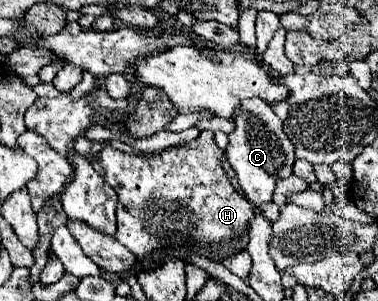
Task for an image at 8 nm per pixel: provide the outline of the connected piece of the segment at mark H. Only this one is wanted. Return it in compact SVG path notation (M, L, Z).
M202 131L194 141L180 147L170 147L158 157L150 159L128 155L106 145L100 151L98 163L104 169L106 183L114 187L118 195L116 239L136 257L148 257L154 249L196 249L196 245L202 247L202 237L206 237L206 247L214 247L238 237L244 229L248 229L254 211L246 197L232 187L226 171L222 169L222 159L226 157L224 153L226 151L214 143L212 131Z

